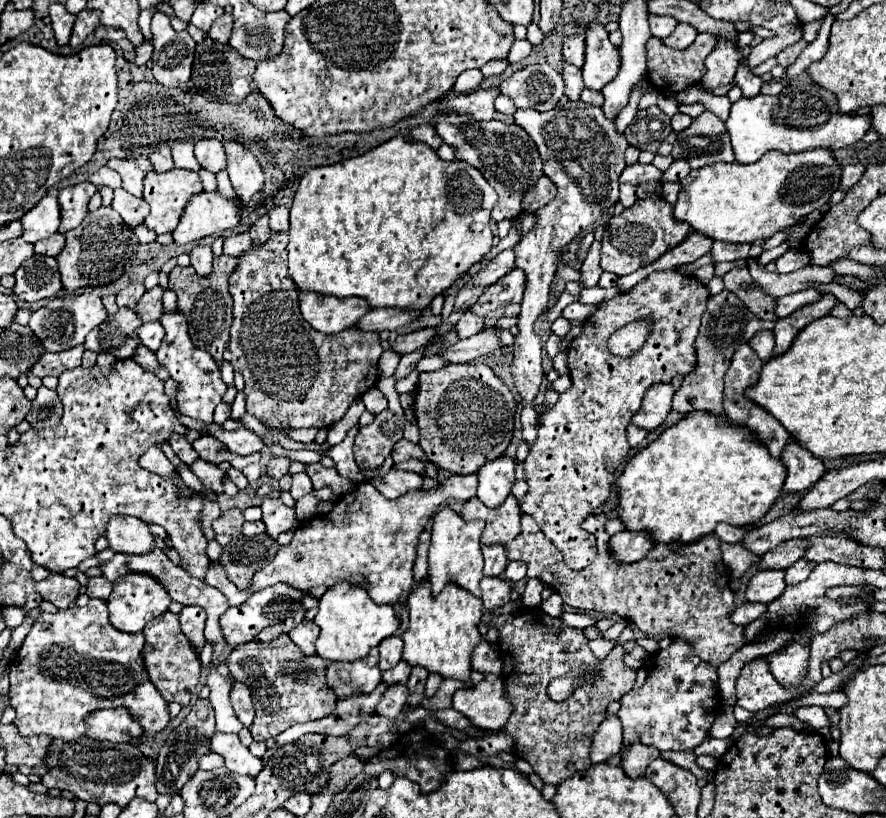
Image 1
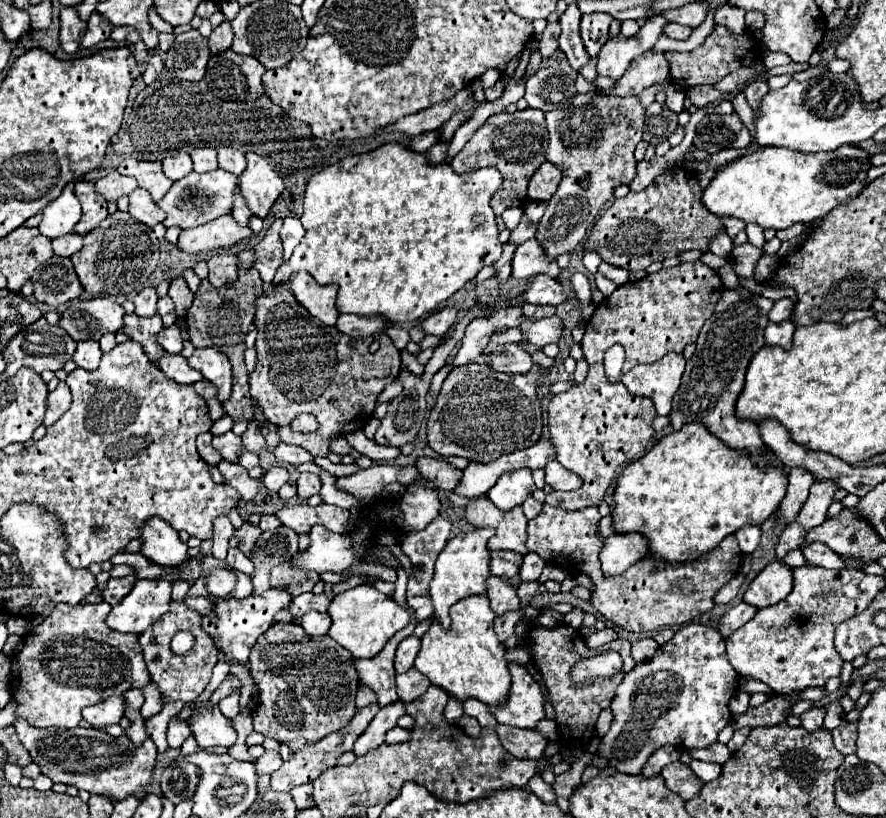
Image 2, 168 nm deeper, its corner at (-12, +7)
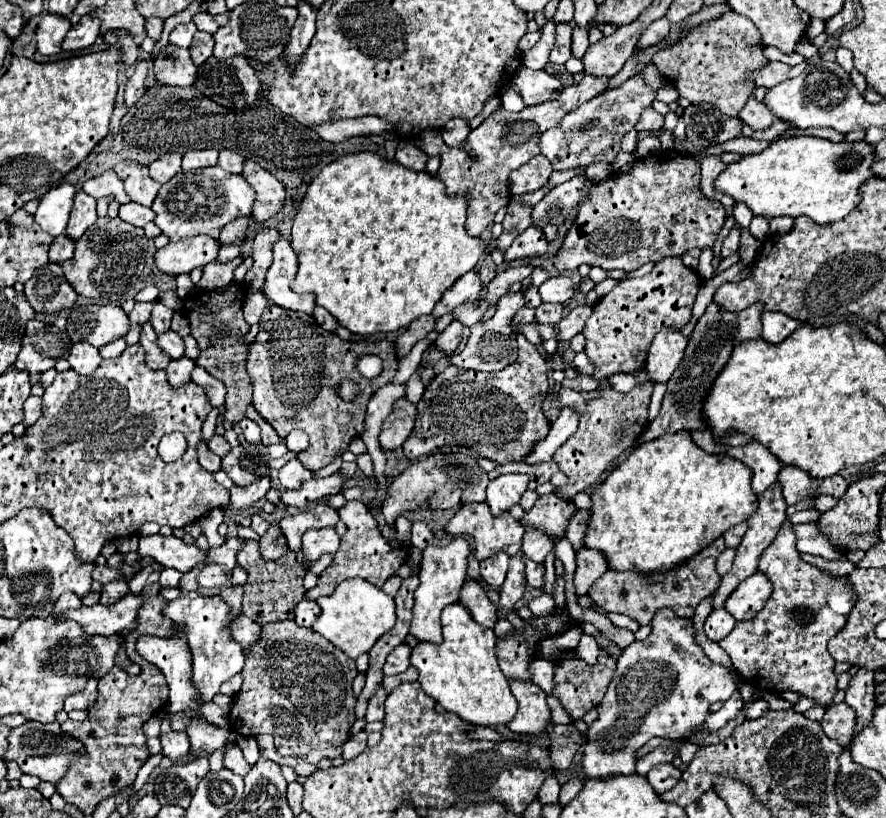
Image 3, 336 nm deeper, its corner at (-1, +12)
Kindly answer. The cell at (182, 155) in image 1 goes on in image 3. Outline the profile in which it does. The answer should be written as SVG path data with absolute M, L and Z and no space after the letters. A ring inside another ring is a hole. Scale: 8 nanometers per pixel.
M191 150L183 154L183 172L195 170L195 168L205 168L205 166L215 166L217 164L217 150Z

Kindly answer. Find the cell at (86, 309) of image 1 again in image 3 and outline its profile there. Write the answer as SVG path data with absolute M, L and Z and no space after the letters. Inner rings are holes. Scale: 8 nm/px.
M77 306L69 310L67 334L73 342L89 342L95 348L123 338L129 332L129 318L119 306Z

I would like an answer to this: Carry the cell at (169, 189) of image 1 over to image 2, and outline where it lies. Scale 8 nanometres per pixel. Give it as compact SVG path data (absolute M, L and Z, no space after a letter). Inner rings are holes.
M216 169L216 171L208 171L208 173L188 173L186 177L178 179L170 191L156 203L162 211L166 211L166 219L164 219L164 225L166 227L182 227L182 229L188 229L188 227L198 227L202 223L208 223L224 213L230 213L232 211L232 193L234 193L234 187L238 183L238 177L224 171L224 169Z

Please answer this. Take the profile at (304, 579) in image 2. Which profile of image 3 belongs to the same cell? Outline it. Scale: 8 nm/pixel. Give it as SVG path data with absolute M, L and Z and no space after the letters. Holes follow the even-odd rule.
M247 542L245 548L237 554L237 564L247 572L247 584L243 588L243 614L251 616L257 624L279 622L279 620L293 620L295 606L301 596L305 596L303 578L307 570L297 562L293 552L287 552L281 560L265 560L259 556L257 542Z

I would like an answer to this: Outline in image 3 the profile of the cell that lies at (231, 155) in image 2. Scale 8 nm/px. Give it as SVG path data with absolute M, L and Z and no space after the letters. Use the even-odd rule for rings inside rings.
M221 150L219 152L219 166L231 174L241 174L243 172L243 162L245 158L237 152L231 150Z

